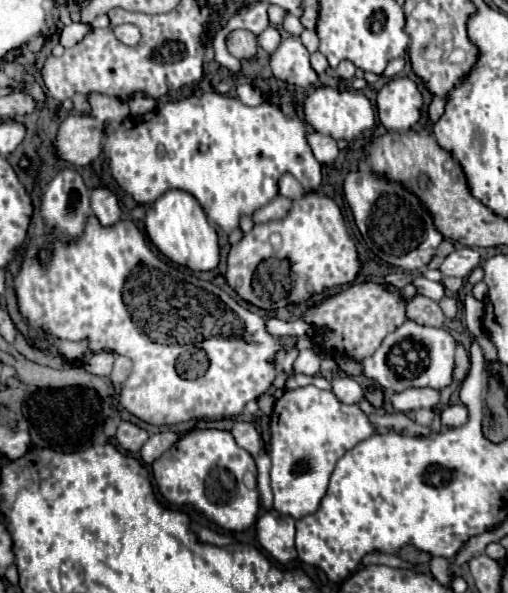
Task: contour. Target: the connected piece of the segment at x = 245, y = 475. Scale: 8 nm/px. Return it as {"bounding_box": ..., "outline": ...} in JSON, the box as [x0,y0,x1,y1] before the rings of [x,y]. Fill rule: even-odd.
{"bounding_box":[152,431,260,531],"outline":[[[190,431],[186,437],[178,439],[158,461],[152,463],[152,473],[160,495],[168,503],[188,505],[224,531],[246,531],[258,519],[260,495],[254,457],[238,447],[228,431]]]}

